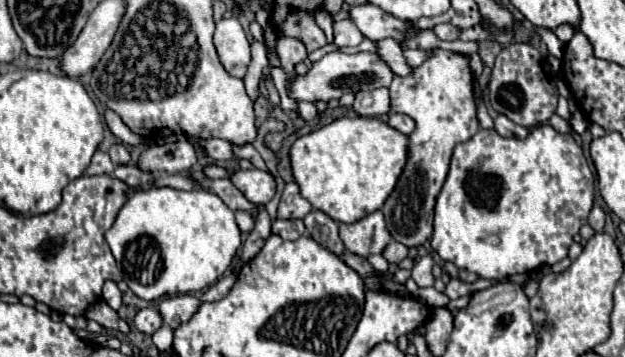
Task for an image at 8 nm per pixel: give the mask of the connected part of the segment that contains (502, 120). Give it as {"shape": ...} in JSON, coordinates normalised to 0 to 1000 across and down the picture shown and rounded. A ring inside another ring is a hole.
{"shape":[[[798,322],[792,333],[792,367],[798,378],[811,384],[811,389],[840,389],[846,378],[846,361],[840,361],[840,356],[821,345],[821,339],[814,339],[808,322]]]}

